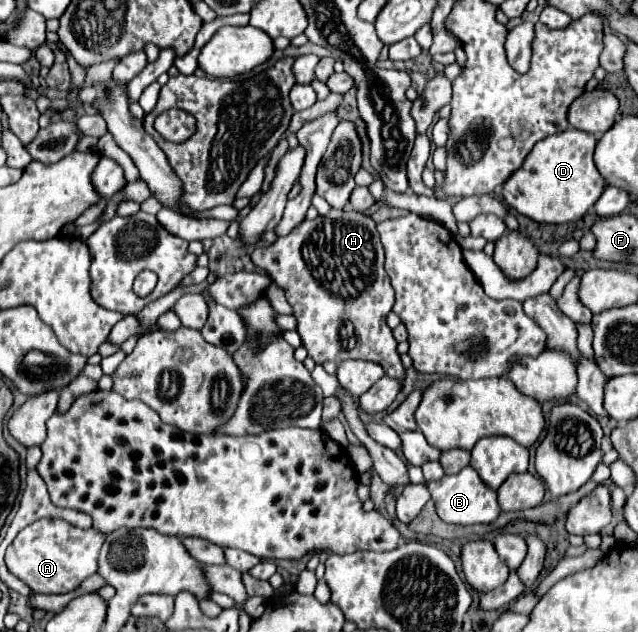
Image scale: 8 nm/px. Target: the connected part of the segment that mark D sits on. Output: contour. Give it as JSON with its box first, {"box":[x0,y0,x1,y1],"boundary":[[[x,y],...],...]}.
{"box":[504,129,606,223],"boundary":[[[576,129],[538,141],[524,165],[504,183],[506,205],[538,223],[578,221],[600,199],[606,187],[594,165],[594,147],[596,137]]]}

